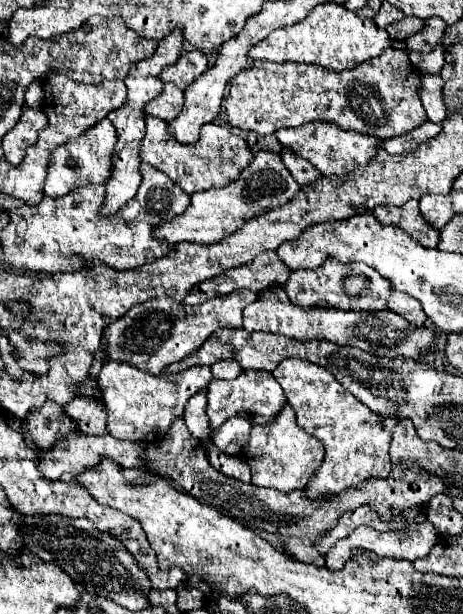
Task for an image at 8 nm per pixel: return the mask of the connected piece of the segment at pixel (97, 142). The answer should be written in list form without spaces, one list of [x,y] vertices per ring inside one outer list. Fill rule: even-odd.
[[[100,120],[94,128],[88,128],[76,140],[56,148],[50,156],[50,168],[44,184],[44,194],[50,198],[64,196],[78,186],[84,184],[106,184],[110,176],[110,154],[114,152],[114,144],[118,142],[118,132],[110,120]]]

